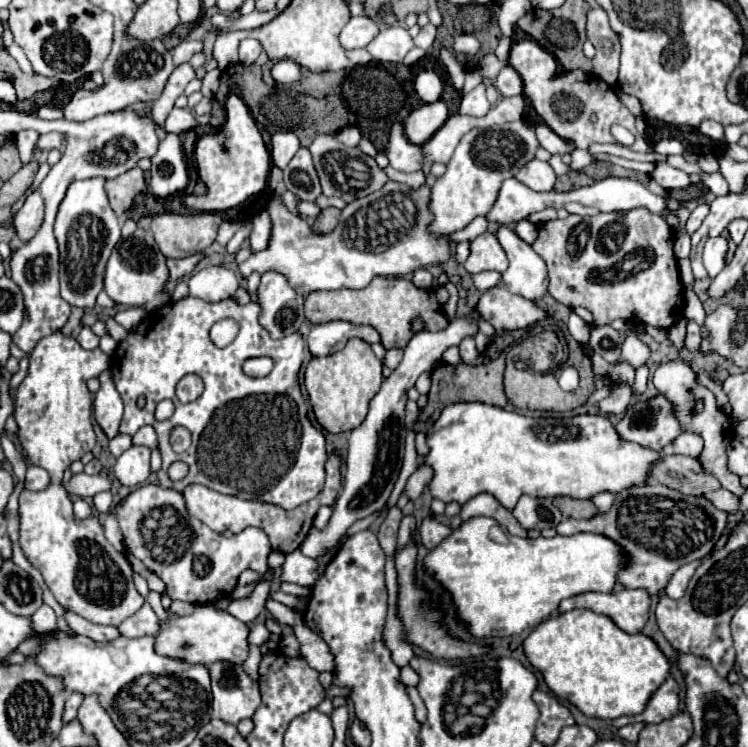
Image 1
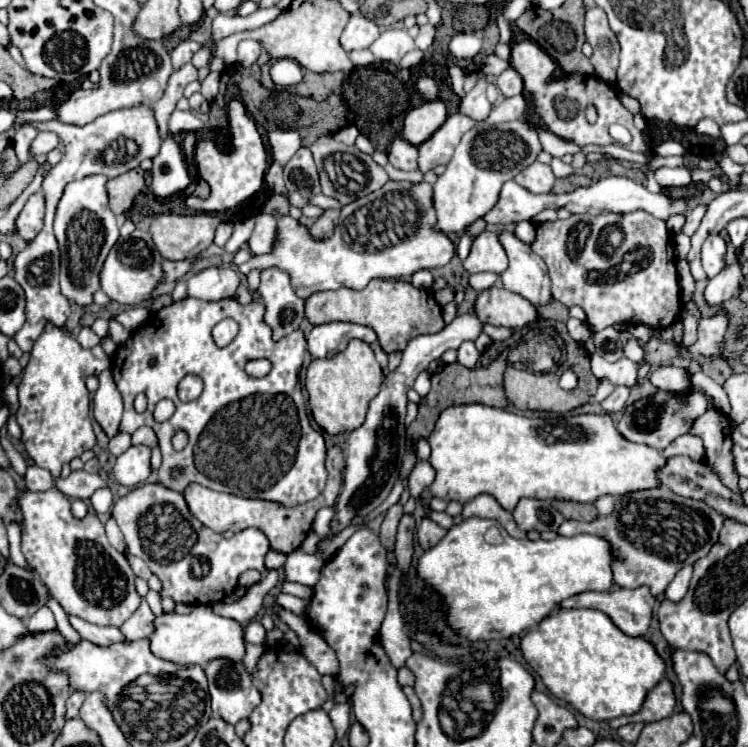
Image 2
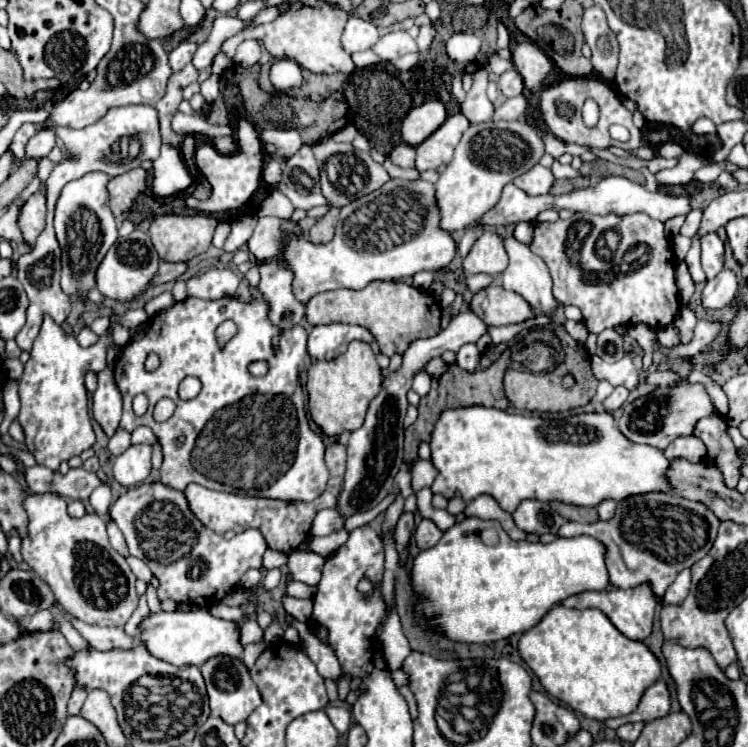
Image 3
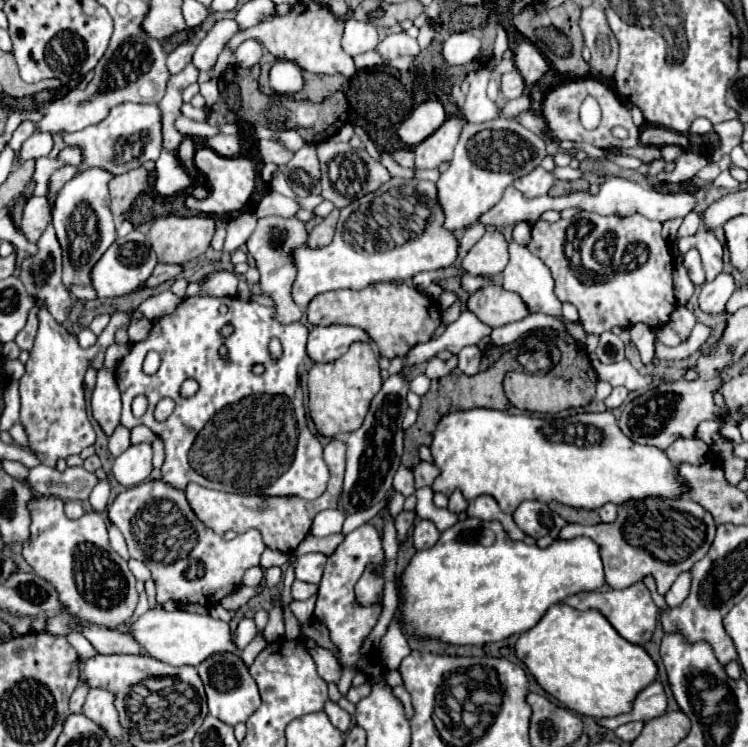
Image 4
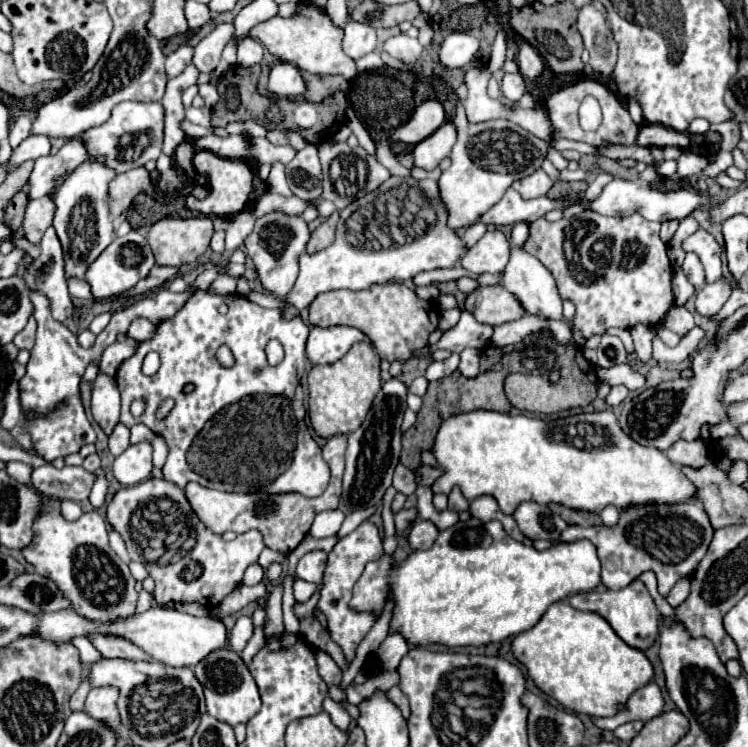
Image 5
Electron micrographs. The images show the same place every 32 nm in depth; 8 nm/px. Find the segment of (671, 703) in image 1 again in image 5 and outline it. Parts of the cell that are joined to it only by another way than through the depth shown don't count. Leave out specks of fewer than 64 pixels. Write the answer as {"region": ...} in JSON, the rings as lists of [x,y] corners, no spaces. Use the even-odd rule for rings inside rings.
{"region":[[[648,682],[646,686],[638,688],[628,698],[624,710],[618,710],[610,718],[594,718],[594,724],[598,728],[602,728],[602,730],[614,730],[620,724],[634,722],[634,720],[648,722],[648,720],[652,720],[652,718],[662,714],[662,706],[664,706],[664,698],[662,698],[660,688],[654,682]]]}

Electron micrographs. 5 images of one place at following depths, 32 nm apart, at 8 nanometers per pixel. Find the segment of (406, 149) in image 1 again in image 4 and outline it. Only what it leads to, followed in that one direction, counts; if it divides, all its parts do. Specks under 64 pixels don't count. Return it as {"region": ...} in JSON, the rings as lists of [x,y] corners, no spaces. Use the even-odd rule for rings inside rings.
{"region":[[[396,150],[394,160],[404,168],[414,168],[414,152],[412,150]]]}

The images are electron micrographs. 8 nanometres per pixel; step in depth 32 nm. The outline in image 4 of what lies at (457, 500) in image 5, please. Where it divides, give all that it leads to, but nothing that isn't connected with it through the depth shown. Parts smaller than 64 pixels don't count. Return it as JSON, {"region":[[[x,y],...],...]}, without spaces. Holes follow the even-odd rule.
{"region":[[[454,490],[452,492],[452,496],[450,496],[450,504],[448,504],[448,510],[450,512],[464,512],[468,508],[468,502],[466,502],[466,498],[460,494],[460,490]]]}

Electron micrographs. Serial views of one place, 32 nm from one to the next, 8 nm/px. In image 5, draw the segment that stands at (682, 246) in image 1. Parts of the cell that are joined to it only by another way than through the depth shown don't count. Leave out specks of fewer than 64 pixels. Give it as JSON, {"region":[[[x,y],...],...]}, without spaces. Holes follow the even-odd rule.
{"region":[[[698,228],[692,236],[686,238],[682,246],[686,253],[696,252],[700,262],[704,264],[708,284],[718,282],[722,278],[722,262],[720,262],[722,250],[720,250],[720,246],[718,246],[718,242],[714,240],[712,234]]]}

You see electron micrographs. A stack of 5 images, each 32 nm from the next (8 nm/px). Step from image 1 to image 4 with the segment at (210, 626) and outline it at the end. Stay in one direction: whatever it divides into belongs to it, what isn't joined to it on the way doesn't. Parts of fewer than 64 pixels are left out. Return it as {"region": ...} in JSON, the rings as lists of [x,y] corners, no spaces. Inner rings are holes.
{"region":[[[152,608],[136,622],[124,624],[124,630],[140,644],[140,648],[160,662],[170,666],[196,666],[216,652],[236,652],[232,642],[232,630],[228,622],[216,620],[210,614],[190,614],[184,610],[168,612],[164,608]]]}

